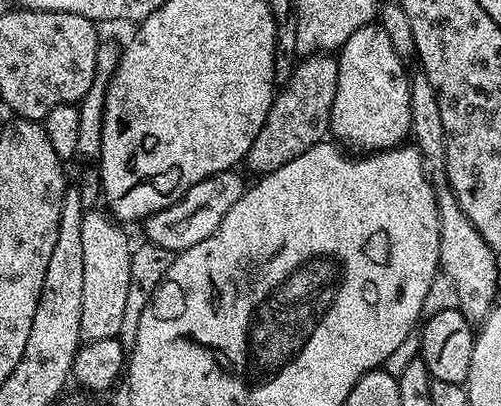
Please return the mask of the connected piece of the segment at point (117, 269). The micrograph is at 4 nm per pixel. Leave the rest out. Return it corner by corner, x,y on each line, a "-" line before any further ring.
100,209
85,210
81,219
80,240
83,245
83,302
80,311
80,332
85,342
117,337
128,297
132,242
122,231
123,226

